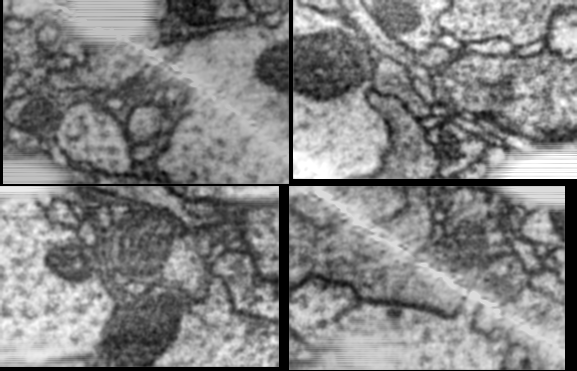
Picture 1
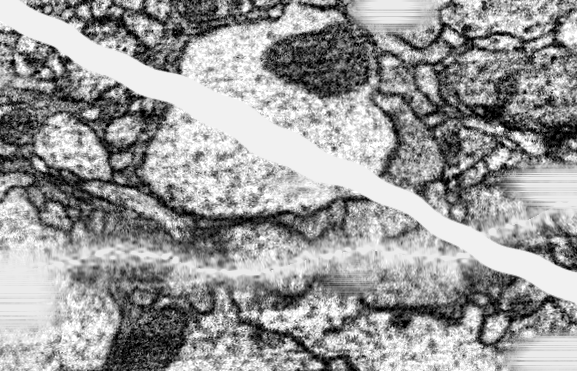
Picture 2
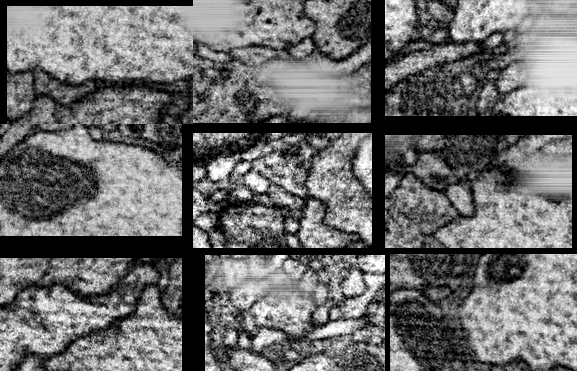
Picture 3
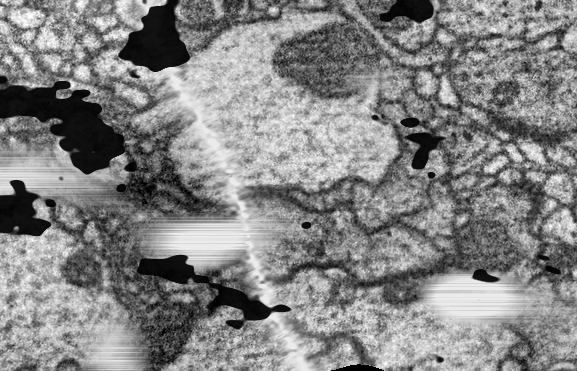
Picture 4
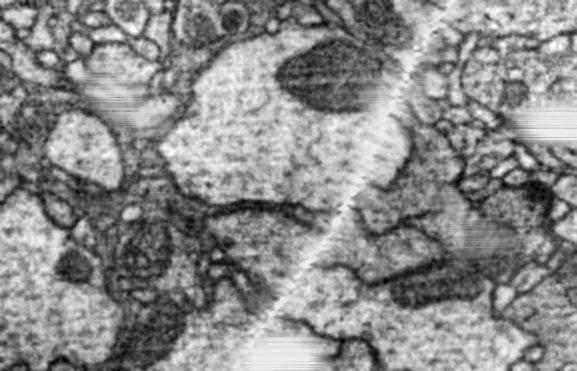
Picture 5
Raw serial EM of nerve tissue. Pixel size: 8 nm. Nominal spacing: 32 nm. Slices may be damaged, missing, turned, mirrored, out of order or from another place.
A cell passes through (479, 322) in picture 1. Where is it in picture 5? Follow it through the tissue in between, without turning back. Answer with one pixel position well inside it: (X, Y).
(504, 295)

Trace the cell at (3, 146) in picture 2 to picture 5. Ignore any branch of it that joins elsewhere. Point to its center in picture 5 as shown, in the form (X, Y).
(6, 145)

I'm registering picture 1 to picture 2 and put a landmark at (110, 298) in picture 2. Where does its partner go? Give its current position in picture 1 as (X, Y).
(105, 288)

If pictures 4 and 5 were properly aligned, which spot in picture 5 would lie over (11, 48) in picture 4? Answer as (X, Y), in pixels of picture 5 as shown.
(2, 46)

